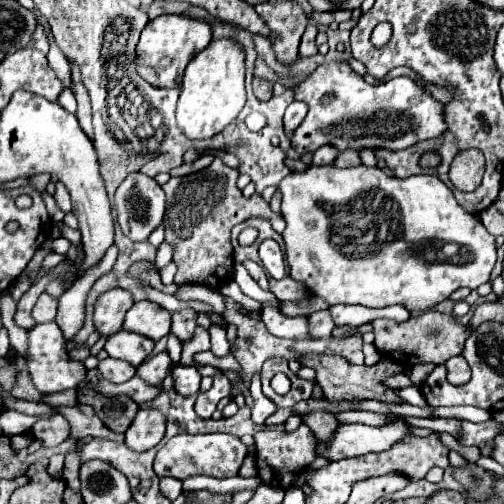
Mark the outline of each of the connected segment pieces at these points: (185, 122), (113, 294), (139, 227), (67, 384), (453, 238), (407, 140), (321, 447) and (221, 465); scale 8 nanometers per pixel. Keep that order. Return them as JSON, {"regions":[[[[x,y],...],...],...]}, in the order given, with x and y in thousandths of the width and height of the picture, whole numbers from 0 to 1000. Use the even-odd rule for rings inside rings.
{"regions":[[[[460,75],[421,79],[413,95],[389,107],[369,131],[361,155],[361,183],[349,214],[349,234],[365,266],[377,274],[417,274],[444,258],[484,214],[484,119],[488,103],[476,83]]],[[[242,571],[214,575],[194,587],[187,611],[187,647],[202,667],[222,667],[242,651],[246,627],[266,603],[262,583]]],[[[278,341],[258,345],[230,377],[230,421],[246,468],[266,480],[290,476],[325,429],[317,365]]],[[[95,639],[95,643],[71,643],[60,659],[56,659],[56,734],[60,734],[60,750],[67,758],[67,766],[87,778],[87,782],[103,782],[103,778],[119,778],[119,774],[135,774],[135,770],[155,770],[159,758],[167,758],[171,750],[171,726],[159,718],[139,714],[127,683],[127,667],[123,655],[115,651],[111,639]]],[[[615,329],[603,341],[575,341],[552,365],[552,373],[560,381],[560,429],[567,437],[567,452],[560,460],[560,472],[563,472],[563,492],[567,492],[567,516],[571,516],[571,528],[575,528],[575,548],[583,556],[607,563],[607,571],[619,583],[643,591],[651,603],[714,603],[714,607],[730,607],[730,611],[762,611],[762,607],[794,603],[810,619],[841,619],[841,615],[861,611],[877,595],[885,595],[901,575],[909,575],[917,567],[925,567],[933,575],[944,575],[952,563],[964,563],[972,556],[972,540],[984,524],[984,472],[976,464],[968,464],[968,456],[960,456],[956,440],[940,425],[929,425],[905,401],[897,377],[865,349],[813,349],[813,353],[794,357],[794,353],[766,349],[754,333]],[[853,480],[857,480],[857,508],[853,512],[833,512],[833,492],[841,484],[853,488]]],[[[655,123],[631,131],[619,151],[583,175],[583,198],[611,206],[611,226],[579,270],[579,294],[591,306],[623,302],[635,290],[663,290],[671,302],[690,294],[758,294],[758,298],[802,298],[837,278],[873,270],[885,258],[881,206],[861,198],[810,151],[790,151],[762,171],[734,171],[710,151],[690,123]],[[659,187],[655,206],[639,206],[639,194]]],[[[794,833],[754,849],[726,841],[675,841],[651,881],[627,873],[627,905],[667,917],[734,897],[762,897],[786,881],[786,873],[813,865],[813,853],[817,849]]],[[[353,861],[345,869],[337,869],[310,901],[306,909],[306,937],[325,948],[325,944],[341,944],[353,952],[389,944],[389,940],[405,940],[405,944],[421,944],[421,948],[456,948],[468,944],[480,913],[488,909],[492,893],[484,885],[484,877],[472,865],[460,861]]]]}

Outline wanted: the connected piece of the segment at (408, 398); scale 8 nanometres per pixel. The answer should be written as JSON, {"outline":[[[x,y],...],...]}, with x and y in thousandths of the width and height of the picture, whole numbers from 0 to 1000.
{"outline":[[[825,766],[794,770],[794,774],[786,774],[786,778],[790,778],[790,786],[794,786],[802,798],[810,798],[810,802],[821,802],[821,806],[833,806],[833,810],[853,810],[853,806],[841,798],[841,786],[833,782],[833,770],[825,770]]]}

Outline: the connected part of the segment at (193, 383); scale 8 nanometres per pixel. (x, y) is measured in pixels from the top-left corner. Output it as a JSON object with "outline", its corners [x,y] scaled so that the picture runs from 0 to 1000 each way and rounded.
{"outline":[[[353,722],[341,734],[341,750],[345,750],[345,770],[353,782],[361,786],[377,786],[389,782],[397,770],[397,738],[389,734],[389,726],[361,726]]]}

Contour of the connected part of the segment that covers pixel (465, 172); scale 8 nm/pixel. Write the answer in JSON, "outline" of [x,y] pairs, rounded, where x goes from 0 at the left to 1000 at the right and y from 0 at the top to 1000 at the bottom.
{"outline":[[[952,298],[913,302],[893,329],[893,357],[917,381],[944,377],[956,361],[956,349],[960,349],[960,310],[952,306]]]}

